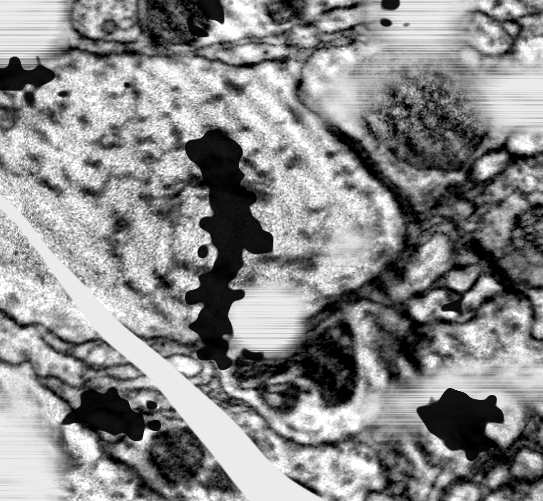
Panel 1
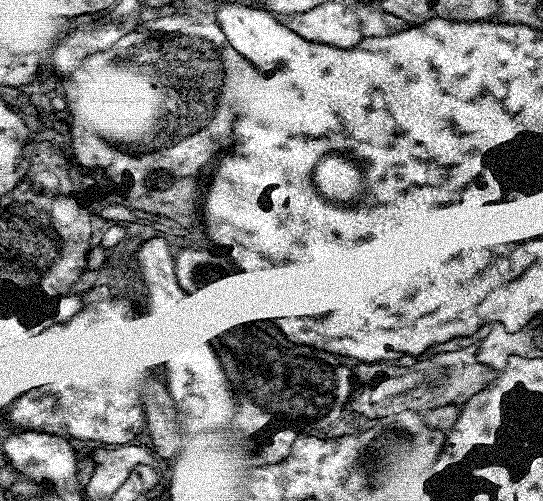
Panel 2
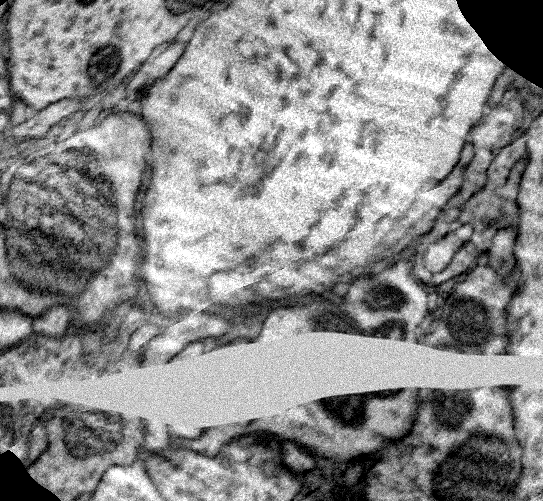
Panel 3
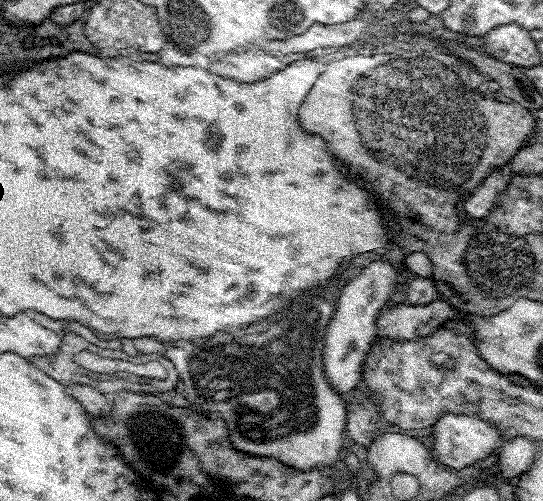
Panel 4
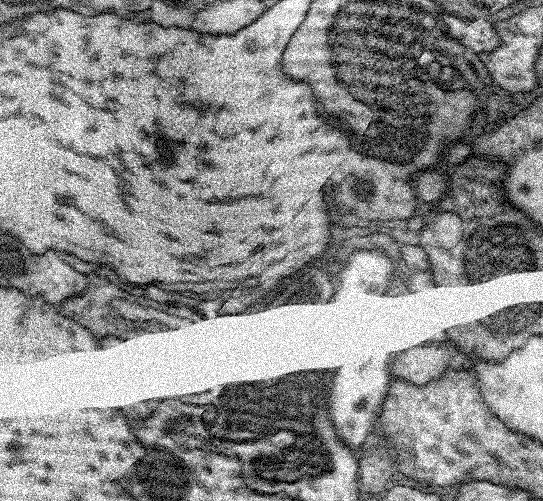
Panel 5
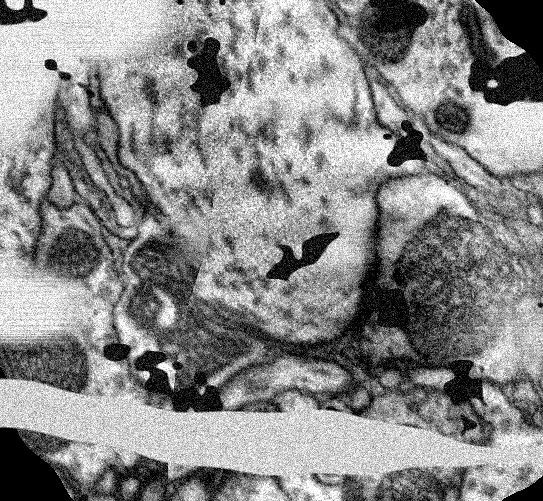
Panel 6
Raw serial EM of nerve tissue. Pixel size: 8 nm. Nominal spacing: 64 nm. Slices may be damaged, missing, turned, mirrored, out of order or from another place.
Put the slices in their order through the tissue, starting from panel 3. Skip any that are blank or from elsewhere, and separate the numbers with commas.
3, 1, 6, 4, 5, 2

